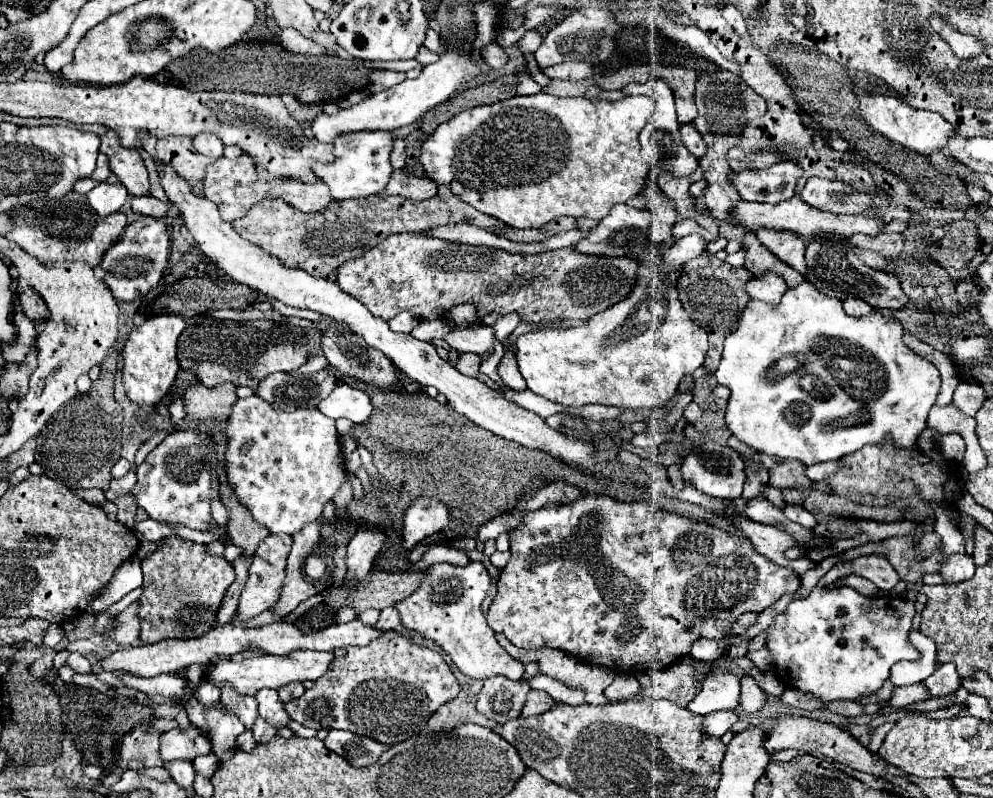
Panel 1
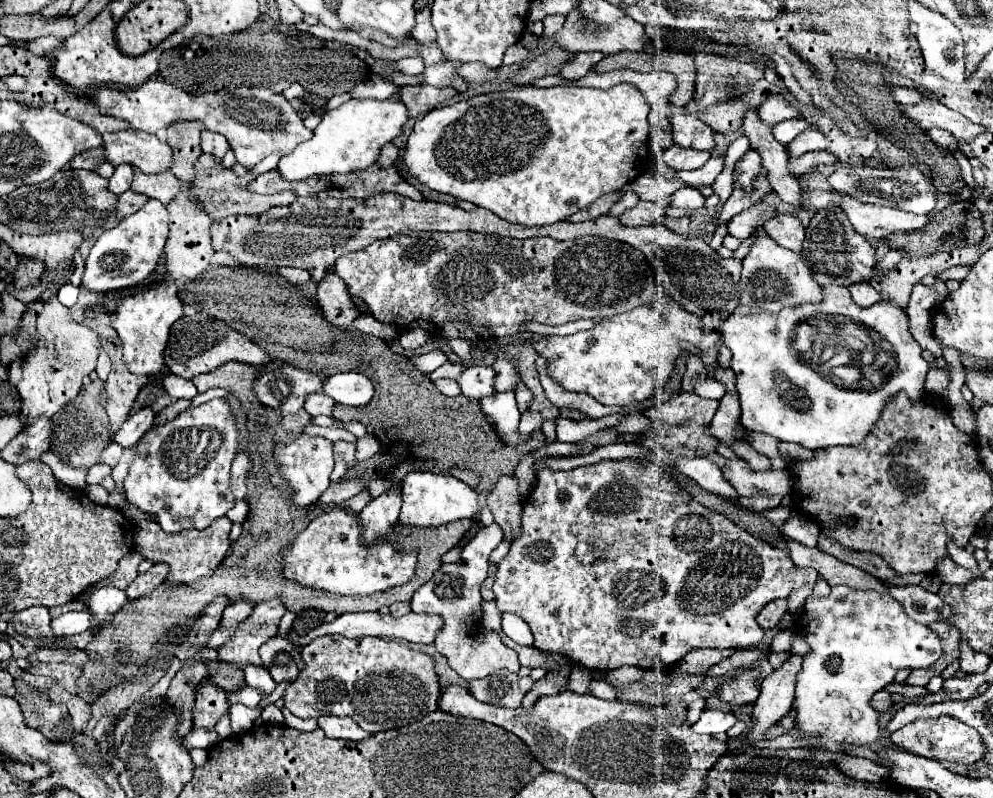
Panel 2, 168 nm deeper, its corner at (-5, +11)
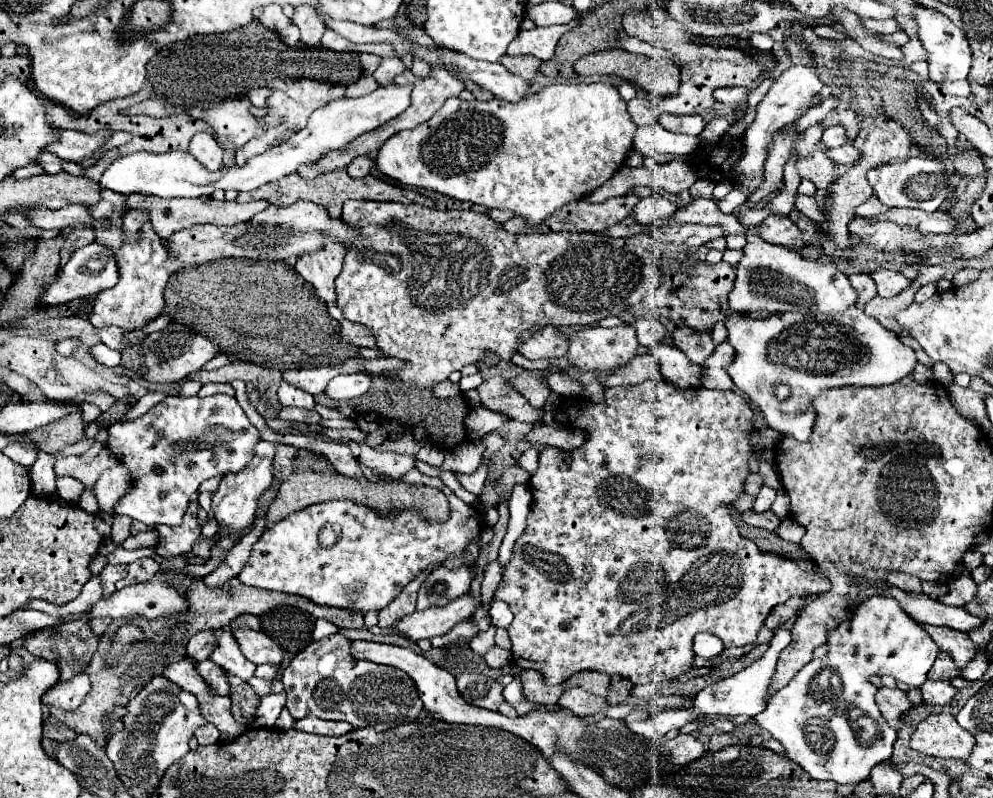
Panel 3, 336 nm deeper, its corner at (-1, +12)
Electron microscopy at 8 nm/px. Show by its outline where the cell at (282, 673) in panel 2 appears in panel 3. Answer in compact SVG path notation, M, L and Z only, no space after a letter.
M239 631L237 637L237 643L243 651L243 655L255 663L255 665L261 665L261 663L269 663L269 665L279 665L283 661L283 647L271 639L269 635L265 633L257 633L257 631Z

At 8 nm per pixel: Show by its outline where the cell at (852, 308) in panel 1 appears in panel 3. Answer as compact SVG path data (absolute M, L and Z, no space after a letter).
M857 273L857 275L849 275L849 281L851 281L851 287L857 291L857 301L863 305L867 303L869 299L875 297L877 289L875 289L875 283L873 279L867 275L867 273Z

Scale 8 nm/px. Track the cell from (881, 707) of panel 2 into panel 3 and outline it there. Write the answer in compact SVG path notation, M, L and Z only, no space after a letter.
M881 687L881 689L877 691L875 699L877 699L877 707L879 707L881 715L885 717L885 721L887 721L893 729L899 729L899 727L901 727L901 715L913 707L911 701L907 699L907 693L901 691L901 689Z

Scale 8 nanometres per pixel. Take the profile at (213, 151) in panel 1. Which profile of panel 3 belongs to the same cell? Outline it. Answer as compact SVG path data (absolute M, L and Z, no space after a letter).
M211 133L193 135L189 153L209 171L217 171L219 167L223 167L223 149L217 145L217 141Z

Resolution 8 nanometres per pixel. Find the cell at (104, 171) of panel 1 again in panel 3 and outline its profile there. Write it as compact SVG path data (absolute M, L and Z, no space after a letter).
M45 151L43 155L41 155L41 159L43 159L43 169L45 169L45 173L49 173L49 175L55 175L55 173L59 173L59 171L63 171L63 161L61 161L61 157L57 157L55 153L49 153L49 151Z

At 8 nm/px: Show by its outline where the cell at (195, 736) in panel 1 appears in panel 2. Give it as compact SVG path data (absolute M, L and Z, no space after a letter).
M203 678L203 688L199 688L193 706L193 726L195 728L213 728L219 718L227 712L227 692L211 682L211 678Z

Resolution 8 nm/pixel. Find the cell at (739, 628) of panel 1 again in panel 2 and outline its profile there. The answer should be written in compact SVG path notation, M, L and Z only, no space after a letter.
M775 600L761 610L761 614L757 616L757 622L763 630L773 630L777 628L777 624L785 614L787 614L787 600Z

